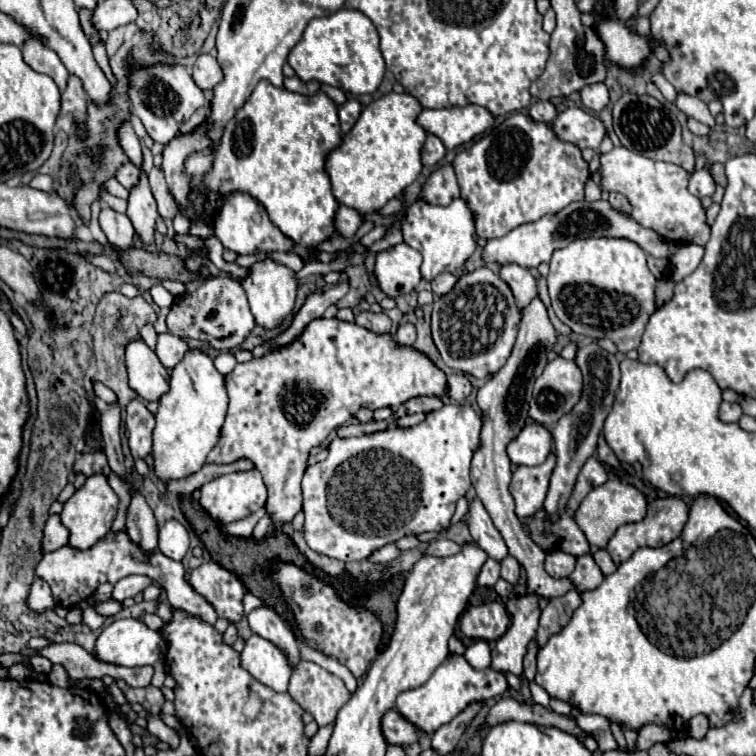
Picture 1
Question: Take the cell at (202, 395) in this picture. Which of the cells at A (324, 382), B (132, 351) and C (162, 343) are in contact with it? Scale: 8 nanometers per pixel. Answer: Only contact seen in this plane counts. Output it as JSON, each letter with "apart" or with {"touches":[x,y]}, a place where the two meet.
{"A":{"touches":[223,421]},"B":{"touches":[168,386]},"C":{"touches":[180,360]}}

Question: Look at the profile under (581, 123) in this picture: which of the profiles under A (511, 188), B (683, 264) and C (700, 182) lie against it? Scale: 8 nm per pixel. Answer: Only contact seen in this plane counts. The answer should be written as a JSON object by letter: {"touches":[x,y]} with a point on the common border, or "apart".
{"A":{"touches":[563,139]},"B":"apart","C":"apart"}

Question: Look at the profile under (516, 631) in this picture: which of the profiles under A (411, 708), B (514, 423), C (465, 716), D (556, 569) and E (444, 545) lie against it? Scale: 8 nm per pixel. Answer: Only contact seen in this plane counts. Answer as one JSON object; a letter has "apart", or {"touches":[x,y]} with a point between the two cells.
{"A":{"touches":[497,670]},"B":{"touches":[536,593]},"C":"apart","D":"apart","E":"apart"}

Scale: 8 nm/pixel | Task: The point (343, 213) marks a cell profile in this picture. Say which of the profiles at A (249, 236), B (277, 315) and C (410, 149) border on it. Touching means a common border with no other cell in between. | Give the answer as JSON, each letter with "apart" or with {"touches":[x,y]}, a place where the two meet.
{"A":"apart","B":"apart","C":{"touches":[352,209]}}

